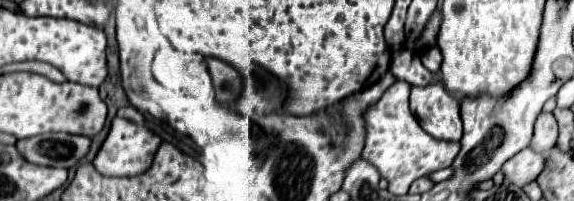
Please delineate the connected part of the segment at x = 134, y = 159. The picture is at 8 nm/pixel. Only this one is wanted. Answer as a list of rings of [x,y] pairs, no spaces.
[[[114,118],[108,138],[94,158],[94,166],[104,176],[136,176],[142,174],[150,164],[160,146],[160,136],[148,130],[144,124],[134,124],[124,118]]]

